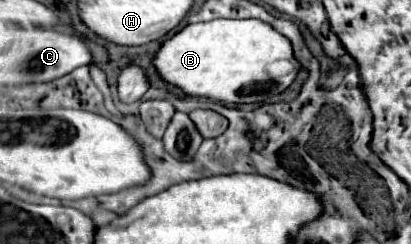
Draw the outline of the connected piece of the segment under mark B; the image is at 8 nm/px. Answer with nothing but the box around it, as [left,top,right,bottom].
[154,19,300,103]

